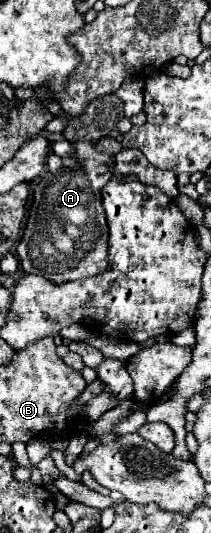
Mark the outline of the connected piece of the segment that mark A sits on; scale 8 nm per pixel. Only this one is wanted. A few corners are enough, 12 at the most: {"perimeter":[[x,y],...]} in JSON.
{"perimeter":[[72,142],[32,182],[16,258],[52,284],[108,268],[114,156]]}

